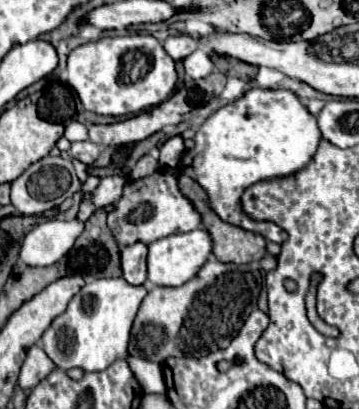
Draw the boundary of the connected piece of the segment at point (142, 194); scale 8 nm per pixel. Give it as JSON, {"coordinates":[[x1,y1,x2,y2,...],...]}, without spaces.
{"coordinates":[[159,169,145,179,129,181,125,185,121,201,115,205,111,213,107,213,107,227,111,229,111,235,115,237,119,247,127,247,137,241,149,245,167,235,199,229,201,217,193,209,189,199,183,197,183,193,179,191,177,179,171,175,171,171]]}

